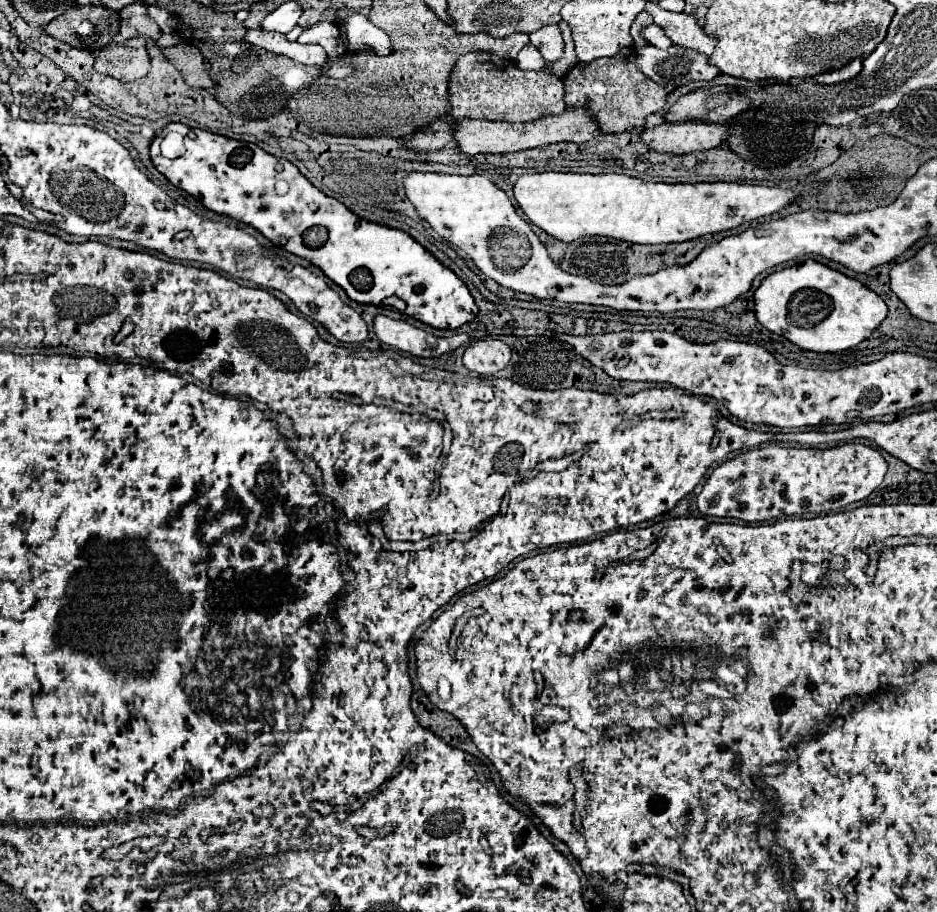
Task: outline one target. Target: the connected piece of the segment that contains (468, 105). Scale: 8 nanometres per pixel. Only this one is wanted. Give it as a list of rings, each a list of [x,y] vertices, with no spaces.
[[[465,53],[449,77],[449,115],[453,119],[489,119],[527,123],[565,111],[563,81],[543,71],[523,71],[493,53]]]

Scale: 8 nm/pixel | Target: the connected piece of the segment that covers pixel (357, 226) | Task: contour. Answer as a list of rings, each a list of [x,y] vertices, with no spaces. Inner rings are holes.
[[[169,123],[151,143],[151,161],[157,167],[157,171],[161,171],[173,185],[181,187],[183,191],[187,191],[193,197],[201,197],[201,203],[207,209],[211,209],[219,215],[233,217],[233,219],[243,221],[247,225],[253,225],[259,233],[263,233],[273,243],[279,243],[279,237],[285,237],[287,243],[283,245],[283,249],[287,249],[289,253],[293,253],[297,257],[311,261],[315,267],[319,267],[333,283],[337,283],[357,303],[383,305],[383,301],[387,297],[399,297],[407,303],[407,309],[405,309],[407,317],[413,317],[413,319],[417,319],[429,327],[435,327],[435,329],[459,329],[461,325],[473,321],[473,317],[477,315],[477,305],[475,305],[473,295],[469,293],[467,285],[451,269],[441,265],[411,235],[397,231],[397,229],[377,225],[377,223],[369,223],[365,219],[359,219],[355,213],[351,213],[337,199],[327,197],[315,185],[311,185],[293,163],[289,163],[287,159],[279,159],[279,157],[265,153],[255,143],[227,139],[227,137],[209,133],[203,129],[191,129],[183,123]],[[171,131],[177,131],[185,137],[187,151],[185,151],[185,155],[177,157],[177,159],[161,157],[161,149],[159,149],[163,137]],[[313,225],[323,225],[329,231],[327,243],[323,247],[317,247],[317,249],[311,249],[303,243],[305,231],[311,229]]]

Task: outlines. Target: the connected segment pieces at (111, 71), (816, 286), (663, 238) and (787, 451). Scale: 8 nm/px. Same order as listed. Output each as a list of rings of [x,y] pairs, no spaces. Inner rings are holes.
[[[141,37],[125,39],[121,43],[109,43],[95,53],[93,69],[103,75],[111,75],[121,83],[137,81],[149,71],[149,55]]]
[[[813,259],[767,275],[753,299],[757,321],[763,327],[783,335],[799,349],[817,353],[837,353],[855,347],[887,317],[887,305],[877,293]]]
[[[529,173],[521,175],[513,187],[517,205],[527,215],[527,219],[553,235],[559,241],[575,241],[585,235],[603,235],[621,239],[627,243],[683,243],[697,239],[701,235],[721,233],[735,229],[747,221],[761,219],[781,211],[795,199],[793,191],[783,191],[777,187],[757,187],[741,183],[649,183],[627,175],[587,175],[587,173]]]
[[[845,443],[831,449],[769,445],[745,451],[735,459],[729,459],[721,463],[717,469],[713,469],[701,495],[697,495],[697,505],[703,516],[733,517],[747,523],[761,523],[780,516],[805,515],[805,513],[819,515],[823,511],[839,511],[849,503],[865,499],[877,489],[877,485],[881,485],[885,473],[887,463],[881,457],[881,453],[873,447],[859,443]]]

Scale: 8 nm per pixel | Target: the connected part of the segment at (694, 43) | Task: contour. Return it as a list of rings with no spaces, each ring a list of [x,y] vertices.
[[[649,3],[647,11],[653,15],[655,25],[659,25],[665,35],[683,49],[695,49],[697,53],[709,55],[715,51],[715,39],[703,33],[703,27],[697,23],[695,15],[663,11],[659,5]]]

